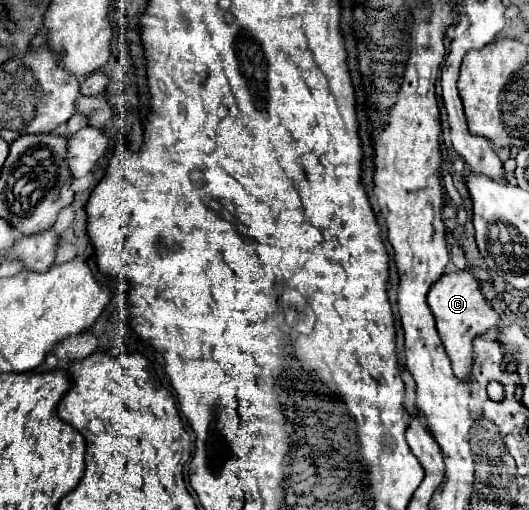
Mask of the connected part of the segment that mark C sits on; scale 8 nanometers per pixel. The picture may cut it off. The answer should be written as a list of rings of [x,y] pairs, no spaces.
[[[470,270],[444,274],[428,292],[428,306],[436,318],[438,334],[446,346],[446,352],[452,362],[452,370],[458,380],[468,382],[472,376],[472,340],[476,336],[482,336],[486,330],[500,324],[500,314],[484,300],[480,292],[478,280],[470,274]]]

